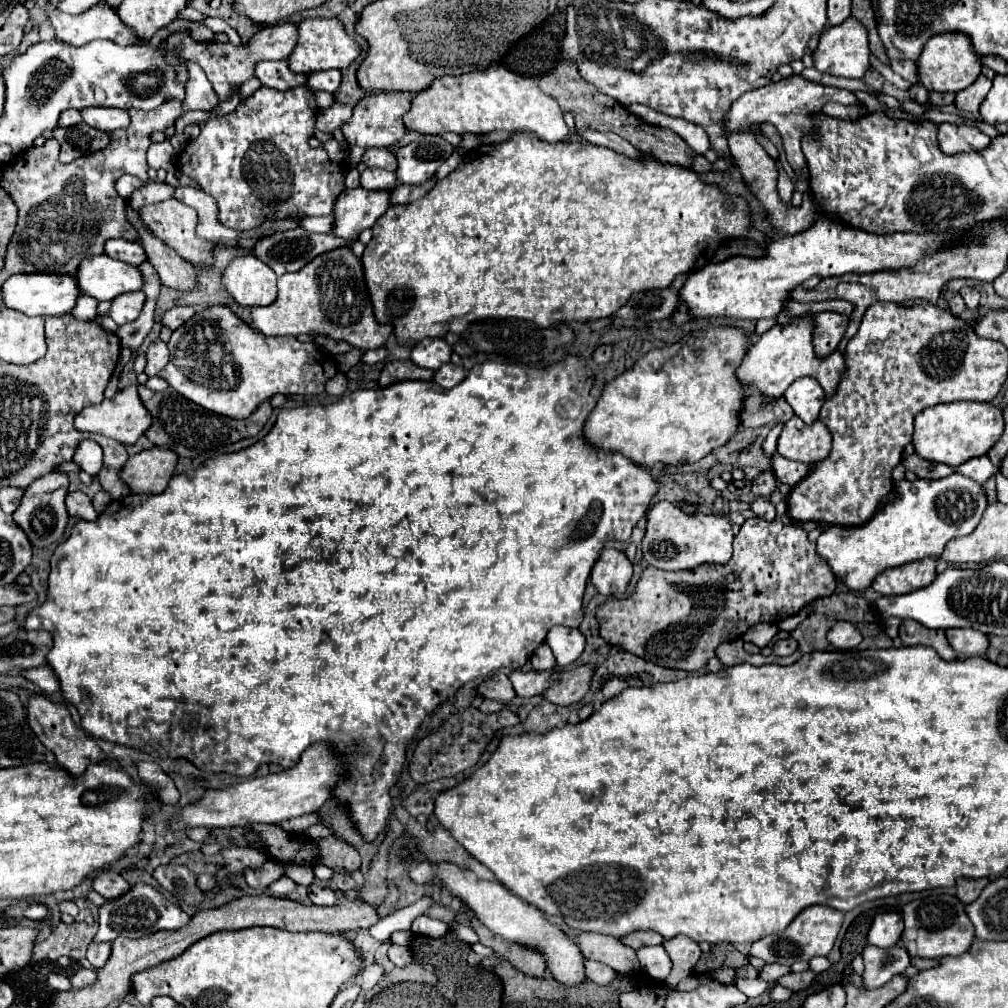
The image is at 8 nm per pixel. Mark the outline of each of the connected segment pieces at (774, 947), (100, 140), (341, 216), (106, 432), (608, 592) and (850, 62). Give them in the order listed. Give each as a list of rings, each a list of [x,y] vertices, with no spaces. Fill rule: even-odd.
[[[809,906],[783,932],[757,940],[751,946],[751,954],[765,962],[779,962],[785,966],[791,966],[793,962],[807,962],[813,956],[829,956],[841,924],[843,924],[843,914],[839,910],[833,910],[829,906]]]
[[[85,122],[77,124],[77,126],[69,126],[69,128],[57,128],[53,132],[53,136],[61,144],[59,160],[63,164],[69,164],[81,156],[103,150],[111,142],[111,136],[107,132],[99,132],[91,126],[87,126]]]
[[[361,186],[355,190],[345,190],[339,194],[333,206],[333,234],[353,244],[359,240],[359,234],[365,228],[371,228],[379,216],[389,208],[389,192],[379,190],[363,190]]]
[[[127,386],[127,388],[119,390],[119,394],[115,394],[115,398],[103,400],[101,404],[95,404],[95,406],[87,406],[83,412],[79,412],[75,416],[75,428],[79,432],[95,432],[95,434],[113,438],[121,444],[133,444],[141,434],[145,434],[145,430],[149,426],[151,426],[151,416],[147,412],[147,408],[143,406],[143,402],[139,400],[137,386]]]
[[[605,548],[591,570],[591,582],[603,596],[623,596],[633,576],[633,564],[615,548]]]
[[[847,18],[847,22],[839,26],[827,28],[827,32],[821,34],[819,38],[819,48],[813,54],[815,68],[825,74],[833,76],[843,76],[843,78],[863,78],[865,72],[871,68],[869,62],[871,50],[869,50],[869,40],[867,40],[867,28],[857,20],[857,18]]]

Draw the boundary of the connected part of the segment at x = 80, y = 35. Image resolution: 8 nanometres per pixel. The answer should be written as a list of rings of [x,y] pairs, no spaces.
[[[53,4],[45,10],[55,30],[55,38],[71,46],[83,46],[97,38],[107,38],[123,46],[131,46],[141,40],[135,30],[131,30],[107,4],[97,4],[79,16],[61,14]]]

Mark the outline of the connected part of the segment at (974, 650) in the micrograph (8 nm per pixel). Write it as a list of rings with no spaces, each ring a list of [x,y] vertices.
[[[951,628],[951,630],[945,630],[945,636],[949,640],[949,644],[953,646],[953,650],[957,654],[967,654],[967,656],[981,656],[989,642],[987,642],[987,636],[981,634],[979,630],[959,630],[959,628]]]

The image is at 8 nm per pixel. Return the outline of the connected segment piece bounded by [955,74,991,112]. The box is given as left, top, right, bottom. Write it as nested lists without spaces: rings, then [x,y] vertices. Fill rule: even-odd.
[[[981,74],[969,88],[965,88],[957,94],[957,98],[955,98],[957,108],[961,108],[963,112],[977,112],[981,102],[985,100],[989,88],[991,88],[991,80]]]

